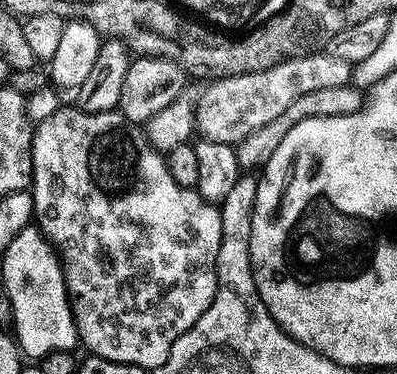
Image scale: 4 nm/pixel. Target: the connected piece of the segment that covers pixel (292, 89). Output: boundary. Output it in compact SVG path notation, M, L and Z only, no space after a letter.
M320 51L307 57L298 57L288 61L276 61L273 67L265 71L253 71L249 75L233 75L232 77L217 77L206 82L207 85L199 93L199 102L193 108L194 128L200 138L209 141L240 142L252 129L267 124L277 115L288 109L294 101L304 93L336 89L348 84L351 78L352 66L348 62L331 56L330 52Z

